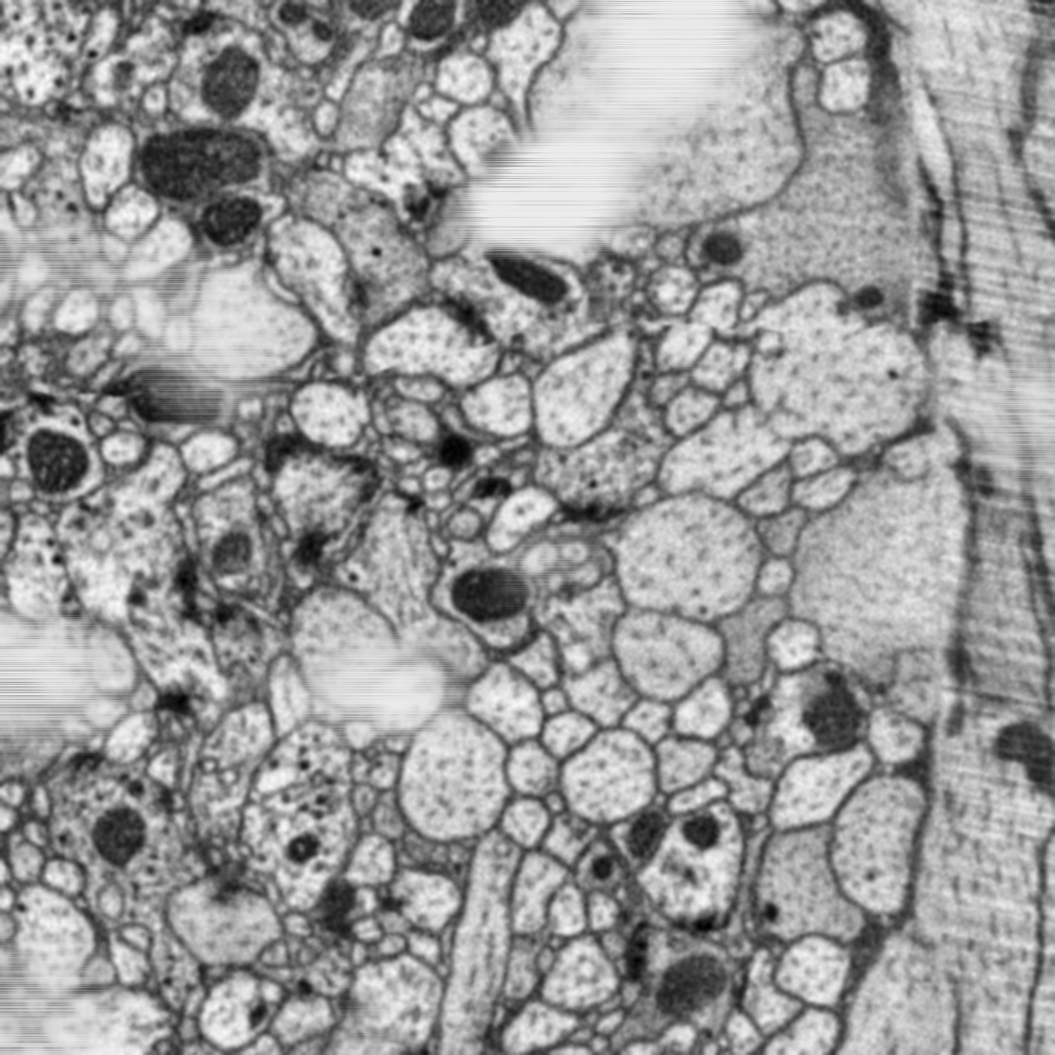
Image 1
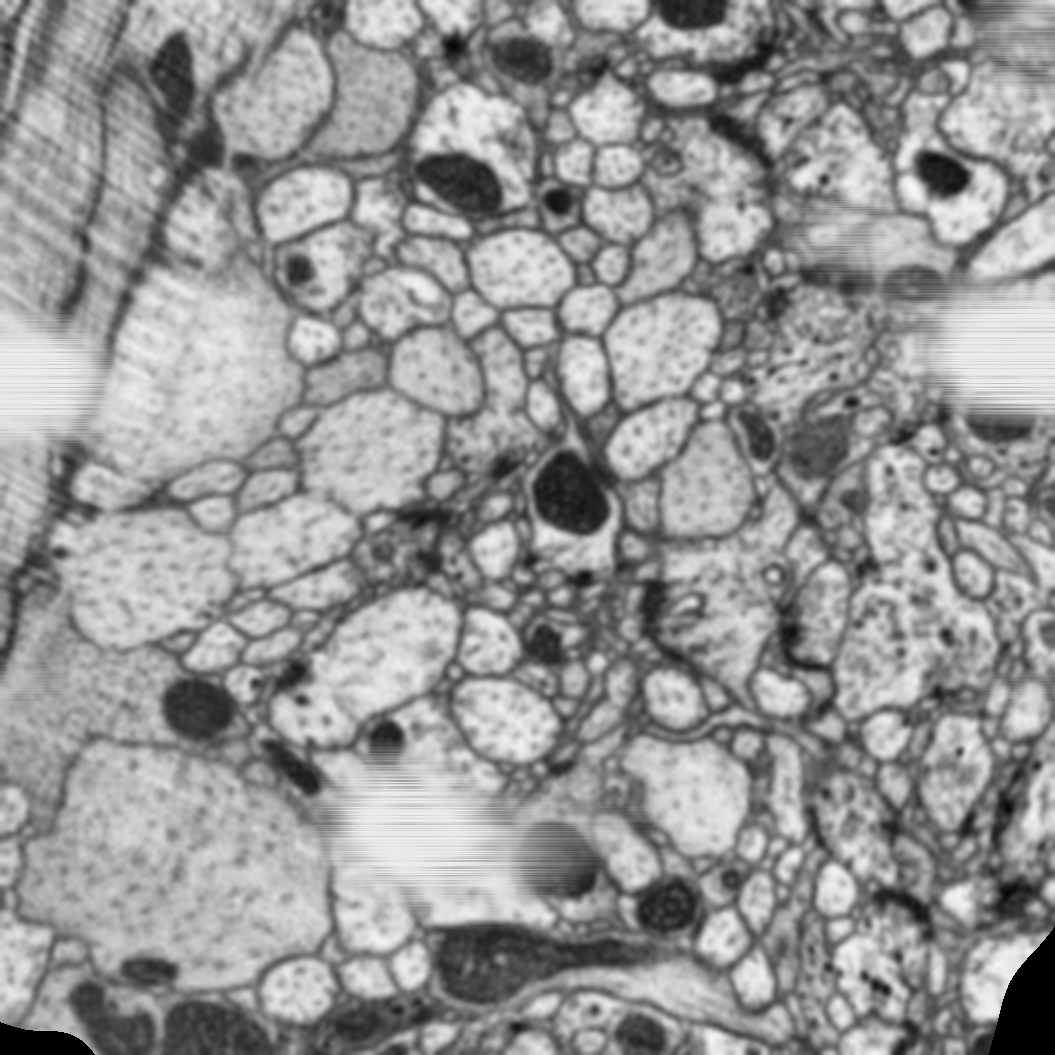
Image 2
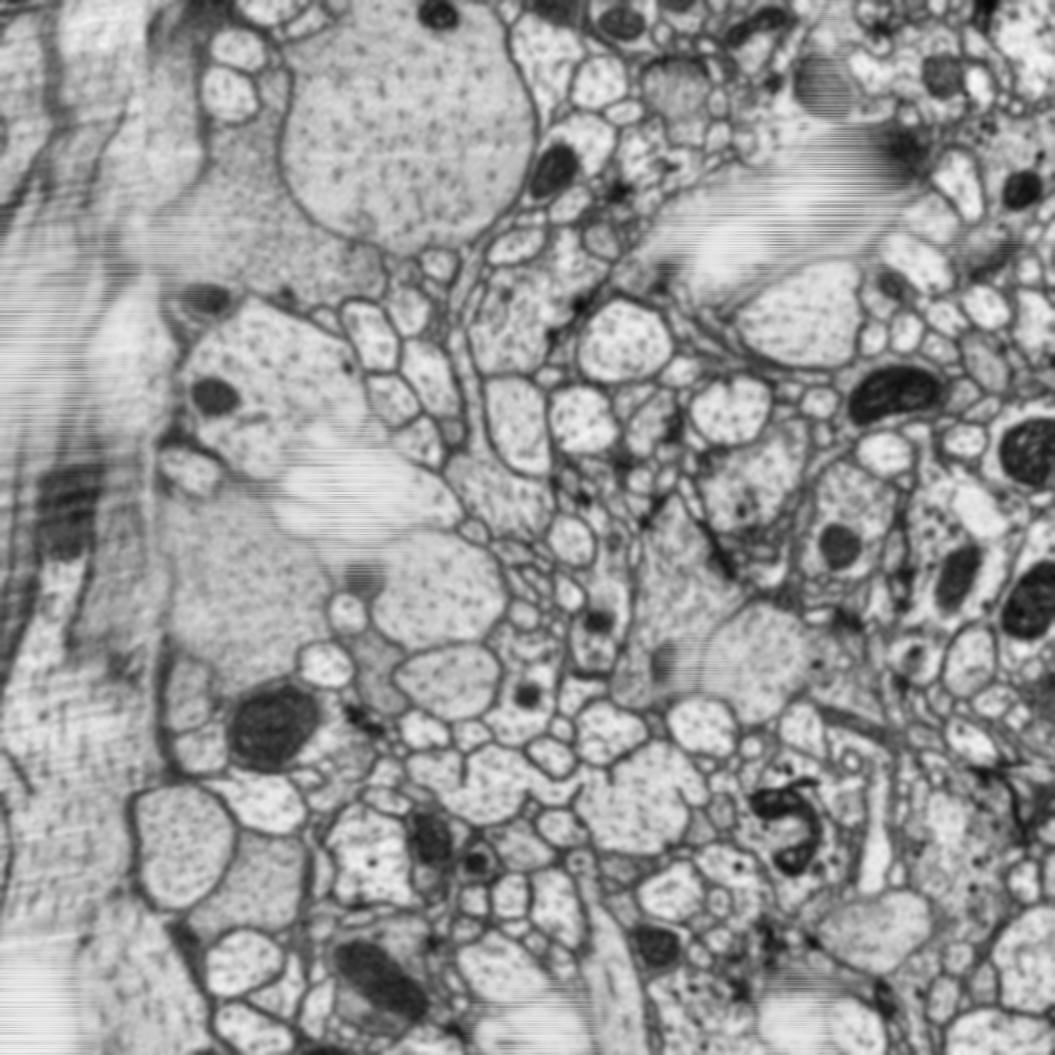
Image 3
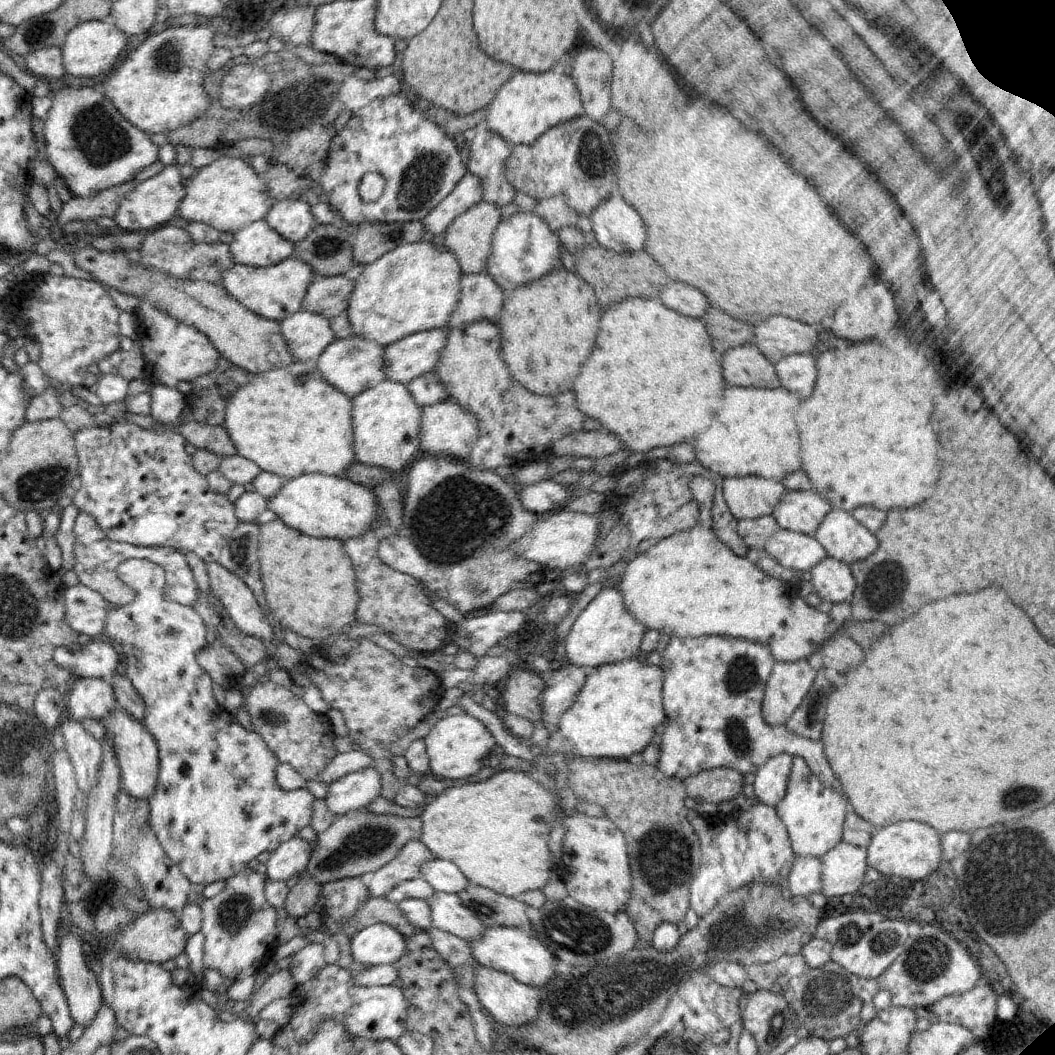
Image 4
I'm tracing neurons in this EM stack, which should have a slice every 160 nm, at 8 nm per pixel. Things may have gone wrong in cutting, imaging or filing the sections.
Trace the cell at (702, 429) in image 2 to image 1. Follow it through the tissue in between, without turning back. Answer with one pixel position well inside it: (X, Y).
(343, 647)

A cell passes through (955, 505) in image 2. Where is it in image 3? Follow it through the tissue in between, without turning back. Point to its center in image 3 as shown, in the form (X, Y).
(991, 705)

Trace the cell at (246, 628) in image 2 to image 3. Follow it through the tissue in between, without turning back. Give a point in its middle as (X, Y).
(390, 398)

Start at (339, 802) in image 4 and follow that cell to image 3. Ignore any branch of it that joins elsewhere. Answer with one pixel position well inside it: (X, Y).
(885, 454)

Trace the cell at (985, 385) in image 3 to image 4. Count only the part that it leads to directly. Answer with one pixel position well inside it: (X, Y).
(377, 909)

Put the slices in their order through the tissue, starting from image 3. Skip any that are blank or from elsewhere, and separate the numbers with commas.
3, 1, 4, 2

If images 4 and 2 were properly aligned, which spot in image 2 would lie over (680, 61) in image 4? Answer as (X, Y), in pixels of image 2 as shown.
(163, 234)

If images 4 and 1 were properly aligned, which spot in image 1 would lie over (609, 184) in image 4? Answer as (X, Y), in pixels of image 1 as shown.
(835, 663)

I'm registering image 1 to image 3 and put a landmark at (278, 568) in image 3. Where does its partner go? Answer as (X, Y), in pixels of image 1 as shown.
(827, 550)

